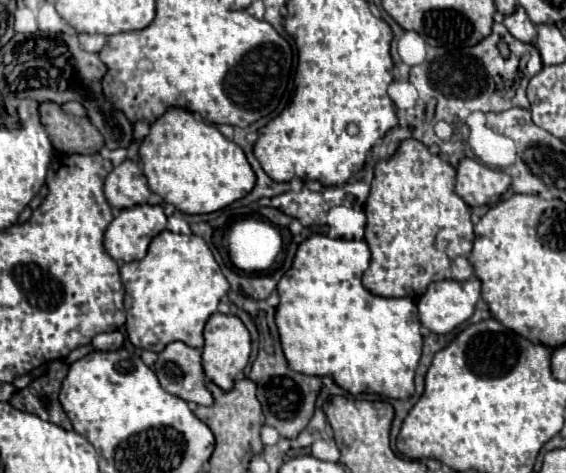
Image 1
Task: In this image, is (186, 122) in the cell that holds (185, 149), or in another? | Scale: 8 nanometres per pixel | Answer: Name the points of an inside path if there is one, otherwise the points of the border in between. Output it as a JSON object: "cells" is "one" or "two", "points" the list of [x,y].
{"cells":"one","points":[[188,136]]}

